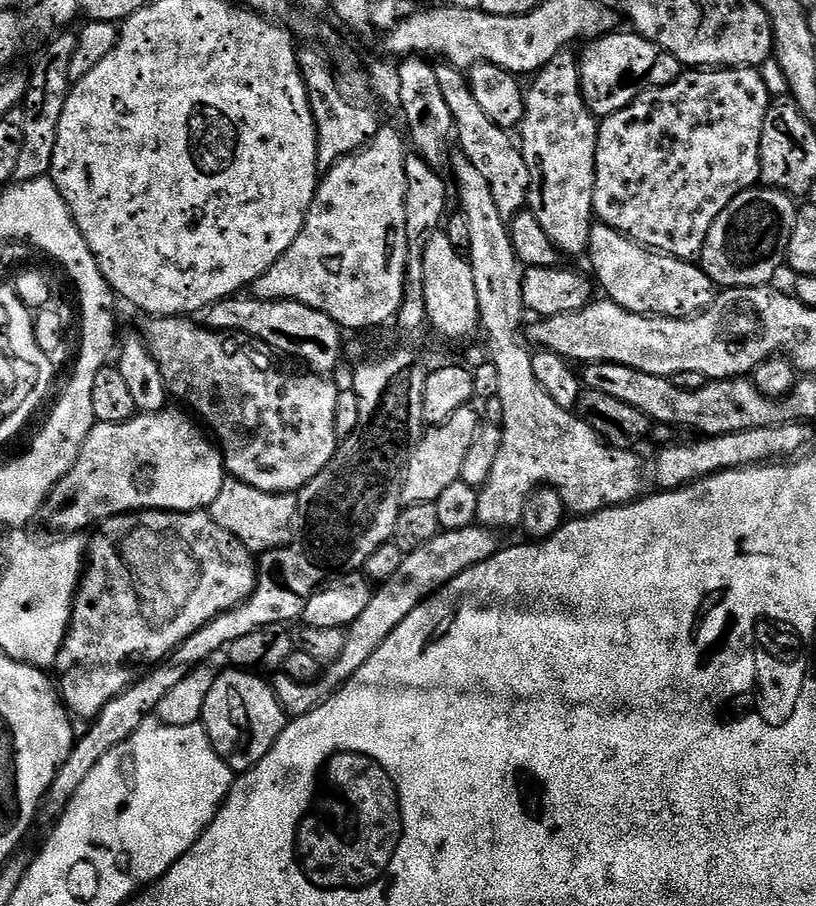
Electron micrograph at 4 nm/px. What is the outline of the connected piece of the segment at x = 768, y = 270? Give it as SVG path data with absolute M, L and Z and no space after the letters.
M763 186L746 189L710 226L710 234L698 257L700 267L721 289L771 285L780 267L785 267L797 211L797 201L786 192Z

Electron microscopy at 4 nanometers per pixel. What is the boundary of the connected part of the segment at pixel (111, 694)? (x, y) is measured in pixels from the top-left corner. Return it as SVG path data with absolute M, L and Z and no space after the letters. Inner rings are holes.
M149 510L146 512L138 512L135 514L125 514L122 516L112 516L110 519L103 521L99 525L100 533L96 537L91 537L89 549L86 553L86 567L84 575L80 578L80 586L76 590L76 601L72 603L72 621L68 623L68 633L64 639L64 645L60 648L60 653L54 665L55 679L58 681L58 691L63 699L64 707L68 708L72 705L72 696L65 696L68 688L72 688L72 680L80 680L80 688L88 688L88 692L84 692L84 696L80 696L80 700L84 700L84 704L91 705L95 710L99 710L106 706L106 702L110 702L118 694L122 694L122 690L128 687L128 676L132 676L132 668L136 668L136 660L148 660L149 651L163 652L173 640L179 642L180 636L194 634L202 626L206 626L206 622L210 622L218 614L222 614L231 608L237 608L240 603L247 600L248 596L256 589L256 578L258 575L258 567L254 561L253 553L249 552L246 546L242 546L242 542L238 542L238 538L234 538L234 534L230 534L226 530L222 530L222 526L218 526L218 522L212 520L211 515L207 511L199 512L158 512ZM135 532L137 535L137 556L144 559L144 590L150 594L150 590L154 588L154 584L160 584L162 572L166 572L168 560L178 564L186 564L190 568L190 562L196 562L196 568L192 568L192 572L202 572L198 574L198 592L192 596L186 612L180 615L180 620L176 620L169 628L152 629L146 626L146 608L144 608L144 618L138 612L136 606L136 598L130 590L130 582L128 576L115 554L116 543L120 536Z

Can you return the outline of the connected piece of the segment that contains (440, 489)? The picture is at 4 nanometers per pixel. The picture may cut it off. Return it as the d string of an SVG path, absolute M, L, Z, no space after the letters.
M475 407L459 408L446 418L446 422L429 427L414 446L404 471L402 482L401 505L418 502L436 503L438 494L442 494L454 482L460 480L462 461L470 450L470 442L474 442L474 434L480 429L482 416Z

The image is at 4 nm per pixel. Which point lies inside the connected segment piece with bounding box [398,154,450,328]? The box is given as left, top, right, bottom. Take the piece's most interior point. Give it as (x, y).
(427, 193)

